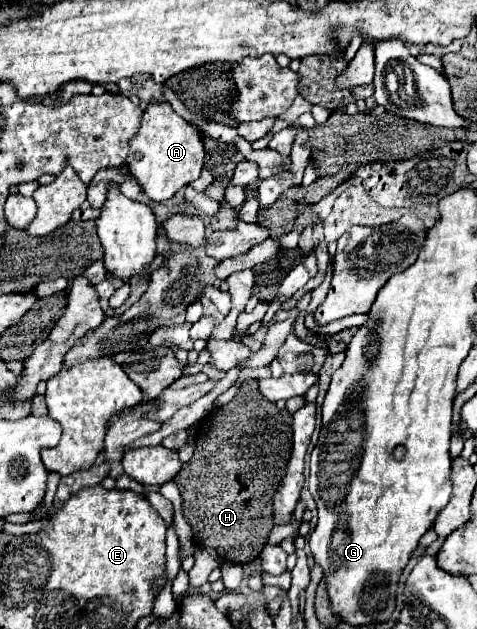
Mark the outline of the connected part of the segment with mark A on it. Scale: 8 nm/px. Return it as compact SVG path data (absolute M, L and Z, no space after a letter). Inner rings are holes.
M148 102L142 118L142 126L138 136L130 144L128 152L128 166L134 176L134 180L140 184L140 188L156 202L164 202L172 198L180 188L188 186L200 176L200 170L204 166L204 142L202 132L186 122L182 116L178 116L168 102Z

